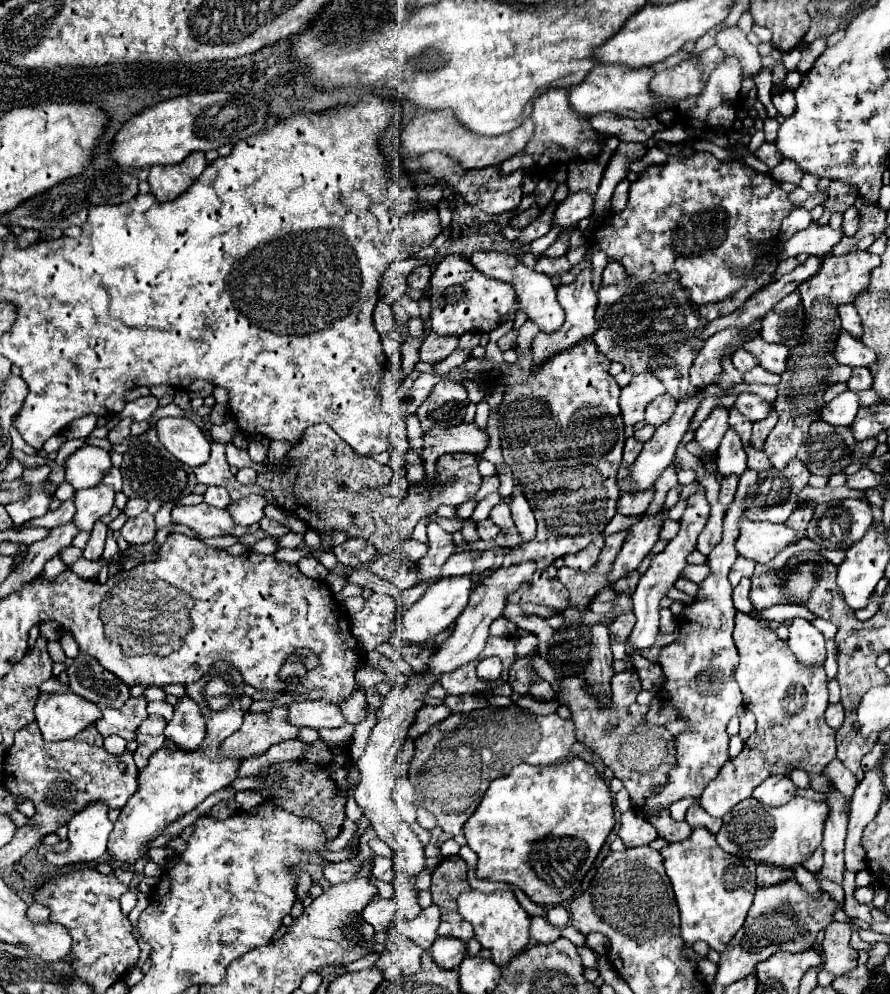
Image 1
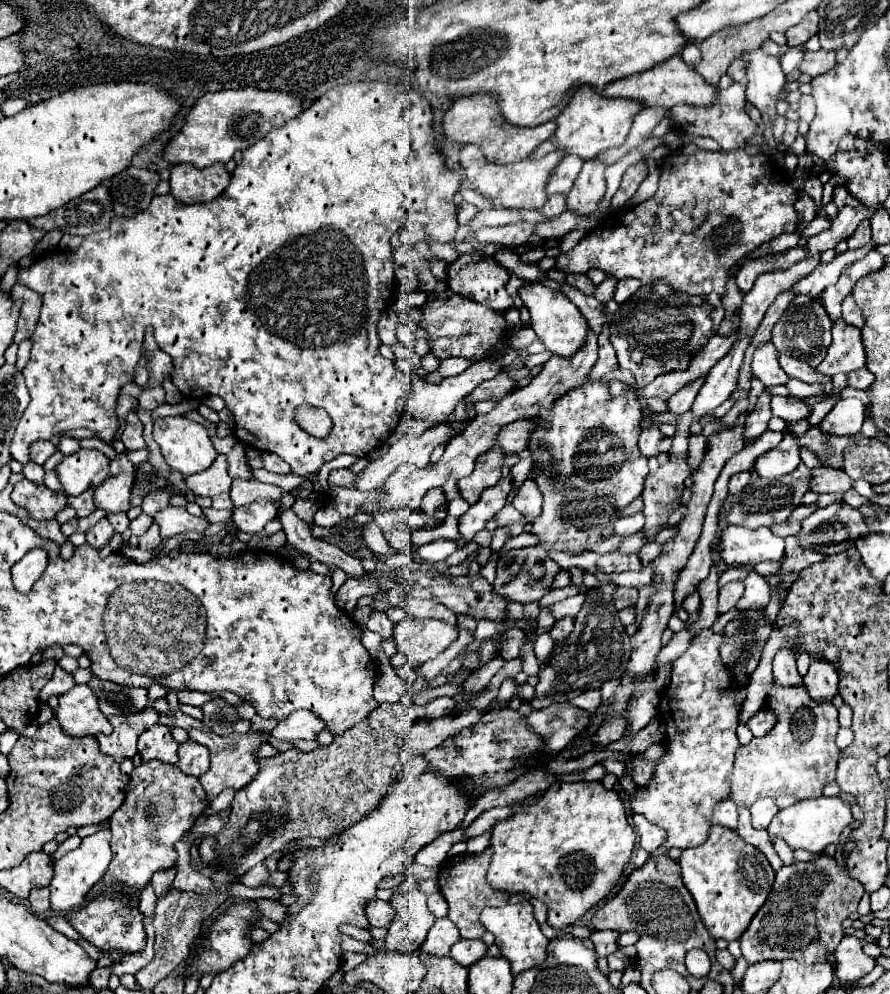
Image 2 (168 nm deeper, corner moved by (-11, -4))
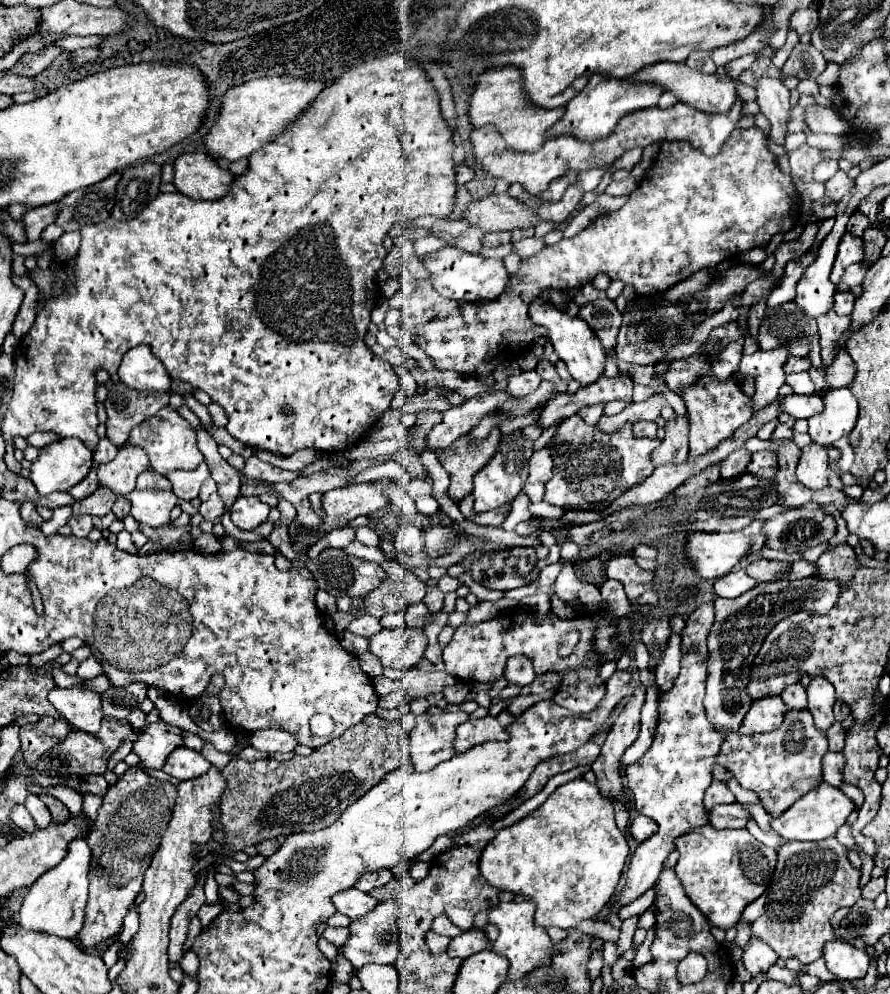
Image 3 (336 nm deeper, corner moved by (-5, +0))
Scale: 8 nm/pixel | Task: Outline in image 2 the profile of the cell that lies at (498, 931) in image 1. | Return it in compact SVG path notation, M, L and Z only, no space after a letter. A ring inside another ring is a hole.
M523 900L519 904L505 904L499 908L485 908L481 912L481 924L495 936L495 944L501 950L501 956L511 962L511 972L517 976L519 972L531 970L533 966L543 964L547 958L549 940L541 934L541 928L533 916L533 906Z

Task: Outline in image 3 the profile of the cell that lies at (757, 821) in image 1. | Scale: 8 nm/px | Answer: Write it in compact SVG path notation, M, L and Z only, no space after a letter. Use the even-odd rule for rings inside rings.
M821 784L819 788L807 792L803 798L799 798L791 808L787 808L785 814L771 820L771 828L783 836L785 840L797 840L797 842L817 842L825 840L829 836L835 836L835 832L845 824L847 816L855 810L855 804L839 790L829 784Z

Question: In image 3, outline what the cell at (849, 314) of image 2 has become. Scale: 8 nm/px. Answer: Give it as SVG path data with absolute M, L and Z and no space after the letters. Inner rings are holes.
M837 292L835 294L835 306L833 306L833 310L837 314L849 316L853 312L853 302L855 302L855 296L851 292Z

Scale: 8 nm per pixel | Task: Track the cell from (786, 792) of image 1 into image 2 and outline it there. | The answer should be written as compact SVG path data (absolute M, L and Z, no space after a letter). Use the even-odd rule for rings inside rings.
M761 798L761 800L757 800L755 804L749 806L749 812L751 812L753 828L763 830L763 828L769 826L771 818L777 814L777 806L775 806L773 798Z

